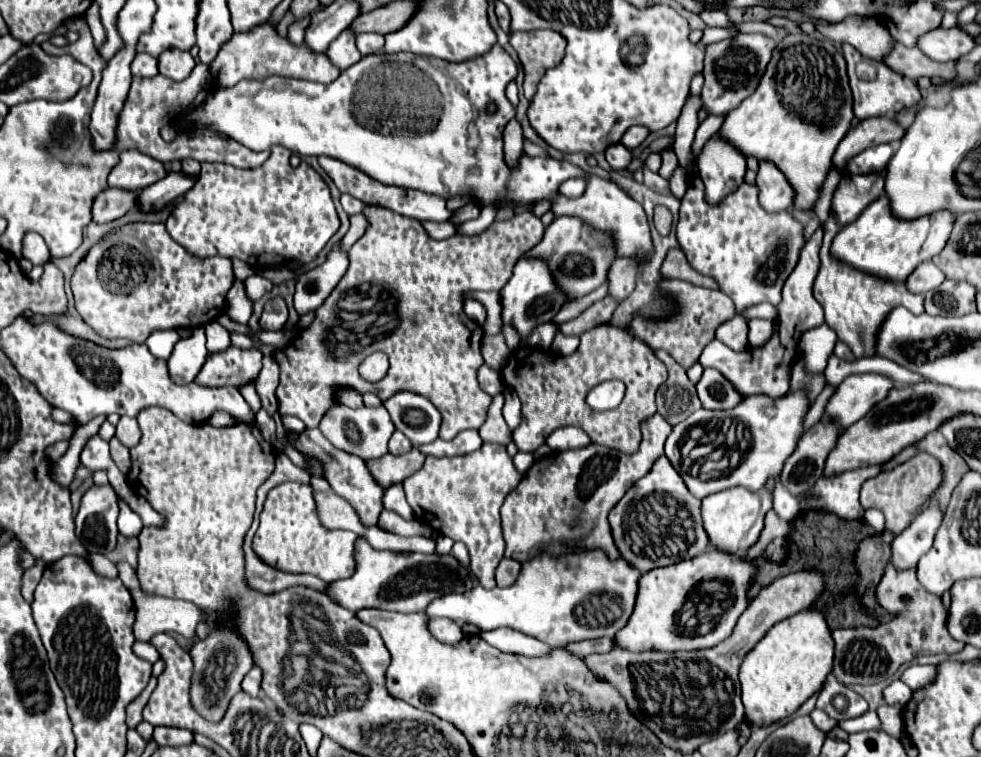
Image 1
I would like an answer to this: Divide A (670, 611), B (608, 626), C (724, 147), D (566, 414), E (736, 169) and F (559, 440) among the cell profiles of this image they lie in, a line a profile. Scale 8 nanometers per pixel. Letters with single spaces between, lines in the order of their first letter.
A
B
C E
D
F

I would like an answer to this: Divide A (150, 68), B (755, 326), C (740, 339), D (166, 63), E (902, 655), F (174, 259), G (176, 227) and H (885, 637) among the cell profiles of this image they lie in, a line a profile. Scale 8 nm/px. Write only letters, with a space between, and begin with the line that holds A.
A
B
C
D
E H
F
G

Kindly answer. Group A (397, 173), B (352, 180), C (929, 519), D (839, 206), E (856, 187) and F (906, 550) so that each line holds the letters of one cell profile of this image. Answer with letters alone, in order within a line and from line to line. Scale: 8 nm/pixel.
A
B
C F
D E

